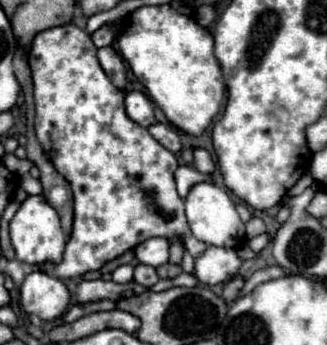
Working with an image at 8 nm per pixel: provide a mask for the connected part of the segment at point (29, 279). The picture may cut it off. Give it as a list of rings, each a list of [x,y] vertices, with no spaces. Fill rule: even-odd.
[[[44,271],[26,275],[20,287],[20,295],[24,311],[38,315],[42,321],[54,321],[70,305],[70,293],[66,285],[60,279],[46,275]]]

